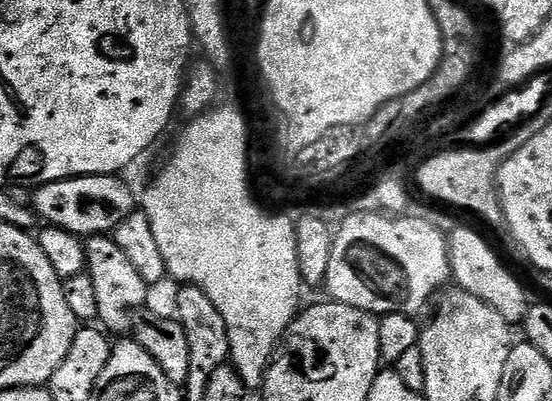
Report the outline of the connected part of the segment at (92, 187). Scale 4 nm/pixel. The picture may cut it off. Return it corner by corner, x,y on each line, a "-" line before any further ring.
79,175
73,179
39,184
33,191
36,192
33,193
32,199
30,198
30,206
47,226
66,229
66,233
74,233
81,237
111,236
118,229
118,225
122,225
122,221
126,221
126,217
130,217
132,211
138,207
138,195
116,175

